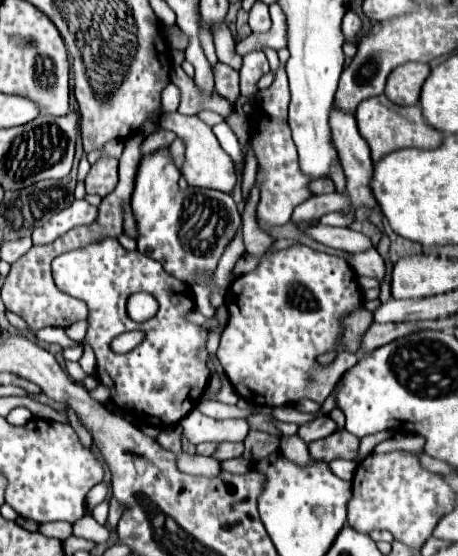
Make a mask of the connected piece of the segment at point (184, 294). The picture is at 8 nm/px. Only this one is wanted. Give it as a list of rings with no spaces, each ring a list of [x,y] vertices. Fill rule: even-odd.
[[[103,237],[89,247],[58,256],[52,262],[52,275],[63,293],[85,301],[89,307],[85,341],[95,351],[97,377],[99,383],[109,387],[111,403],[133,415],[141,425],[179,423],[189,413],[191,389],[195,389],[197,405],[209,383],[209,367],[199,359],[199,351],[207,345],[207,331],[187,319],[195,309],[191,285],[169,275],[155,259],[123,249],[113,237]],[[139,291],[151,293],[159,301],[157,315],[145,323],[131,321],[125,307],[127,299]],[[125,331],[143,331],[145,339],[125,355],[113,353],[113,337]]]

